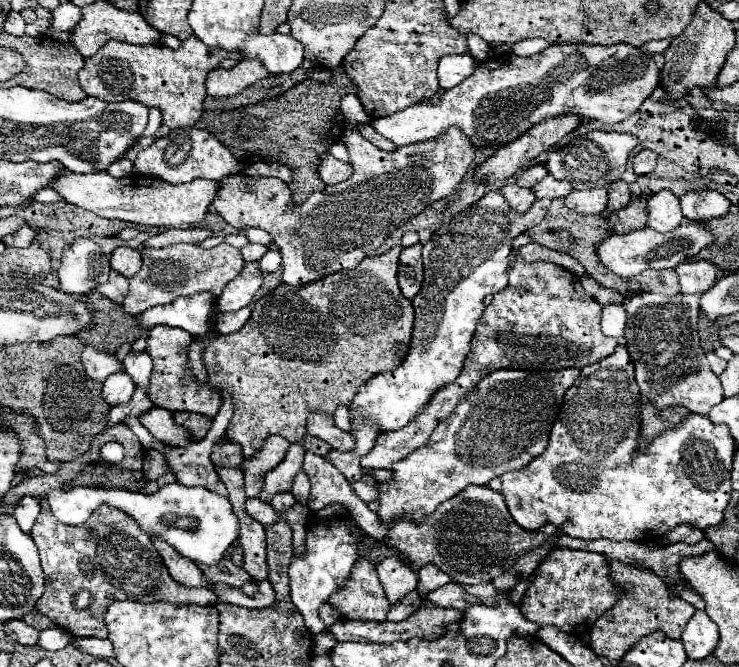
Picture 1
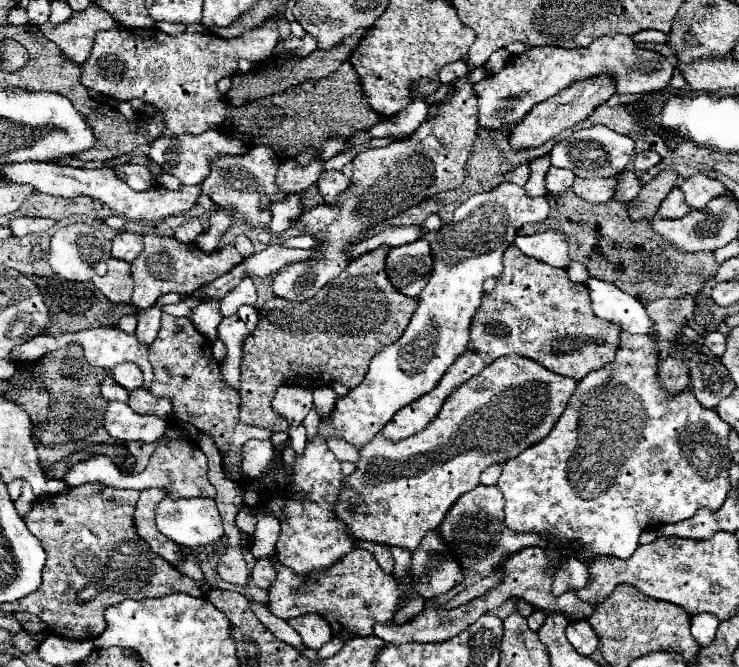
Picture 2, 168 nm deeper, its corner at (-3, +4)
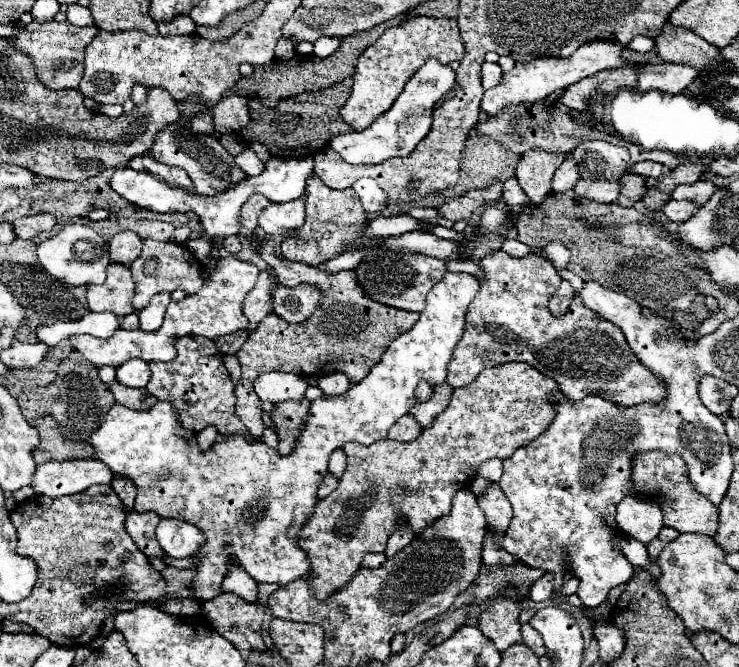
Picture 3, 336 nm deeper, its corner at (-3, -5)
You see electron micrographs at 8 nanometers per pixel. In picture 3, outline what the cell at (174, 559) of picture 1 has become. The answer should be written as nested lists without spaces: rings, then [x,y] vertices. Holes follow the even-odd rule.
[[[132,511],[126,517],[126,531],[138,545],[138,549],[148,557],[164,557],[162,547],[158,545],[154,537],[154,529],[160,523],[160,517],[156,513],[136,513]]]

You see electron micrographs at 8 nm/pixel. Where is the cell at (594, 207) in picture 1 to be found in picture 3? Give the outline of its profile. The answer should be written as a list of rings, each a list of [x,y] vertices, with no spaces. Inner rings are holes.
[[[580,179],[574,185],[574,191],[578,195],[588,195],[590,199],[596,199],[598,203],[614,203],[618,199],[620,185],[618,185],[618,181],[602,181],[602,179],[586,181],[586,179]]]

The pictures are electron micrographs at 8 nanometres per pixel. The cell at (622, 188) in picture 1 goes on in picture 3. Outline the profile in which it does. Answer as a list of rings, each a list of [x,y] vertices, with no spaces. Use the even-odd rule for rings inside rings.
[[[624,173],[620,179],[620,197],[618,203],[624,207],[632,207],[636,201],[642,199],[646,191],[646,183],[640,175],[636,173]]]

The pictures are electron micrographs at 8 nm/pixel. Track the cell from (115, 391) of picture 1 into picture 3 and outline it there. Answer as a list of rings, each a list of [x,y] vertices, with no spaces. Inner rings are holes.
[[[130,359],[116,369],[116,379],[126,387],[146,387],[150,381],[150,369],[148,363],[142,359]]]

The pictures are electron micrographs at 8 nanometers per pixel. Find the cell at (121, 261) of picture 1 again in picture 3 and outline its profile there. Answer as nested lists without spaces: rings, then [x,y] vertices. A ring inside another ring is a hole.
[[[120,231],[108,241],[110,259],[122,265],[130,265],[142,251],[142,239],[134,231]]]

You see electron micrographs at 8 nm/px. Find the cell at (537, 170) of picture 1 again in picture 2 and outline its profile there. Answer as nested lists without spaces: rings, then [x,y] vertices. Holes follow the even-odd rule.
[[[520,164],[518,168],[514,168],[514,170],[510,170],[510,172],[506,174],[506,180],[508,180],[508,182],[514,182],[514,184],[518,184],[518,186],[524,186],[526,180],[528,180],[528,176],[530,176],[530,166],[528,166],[528,164]]]

